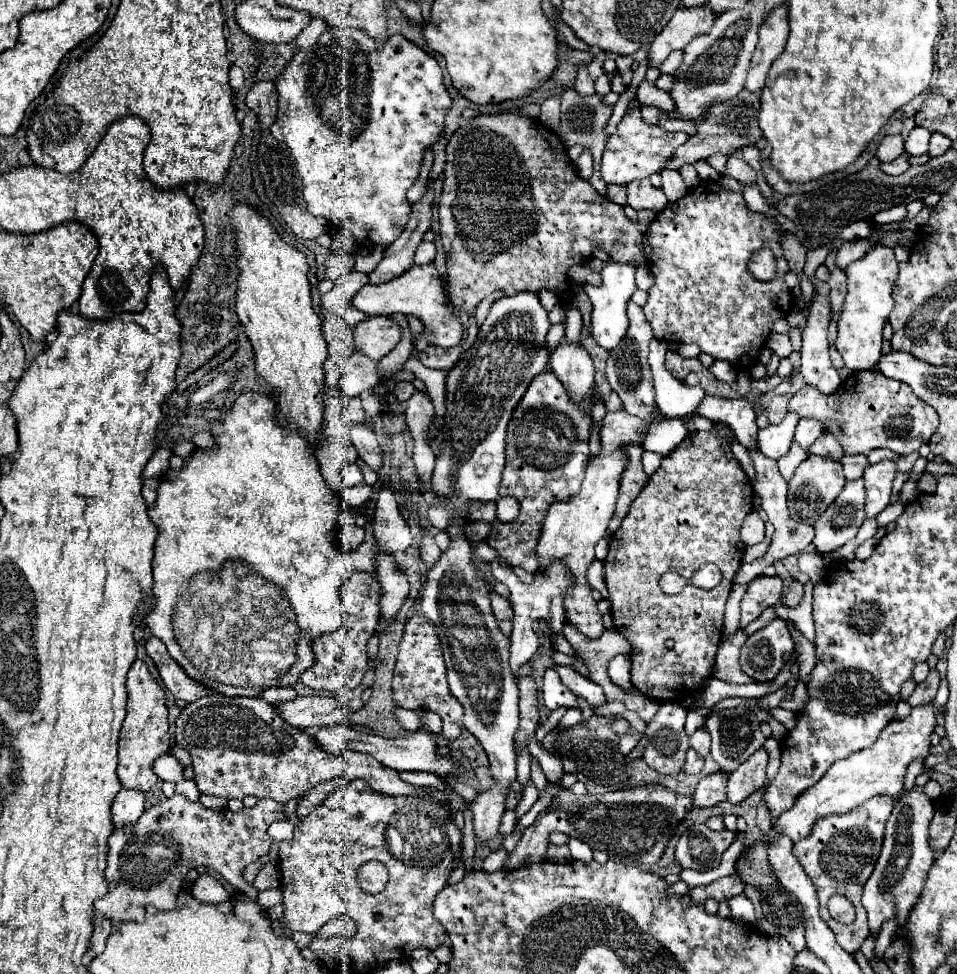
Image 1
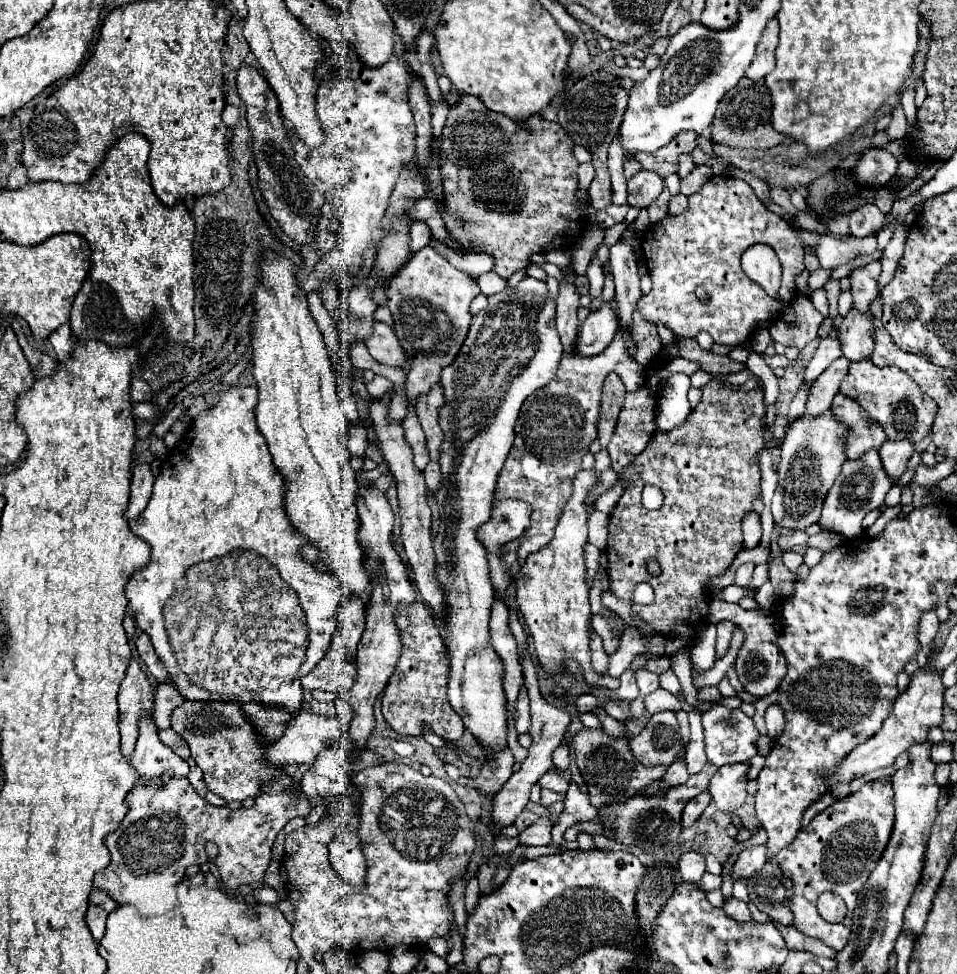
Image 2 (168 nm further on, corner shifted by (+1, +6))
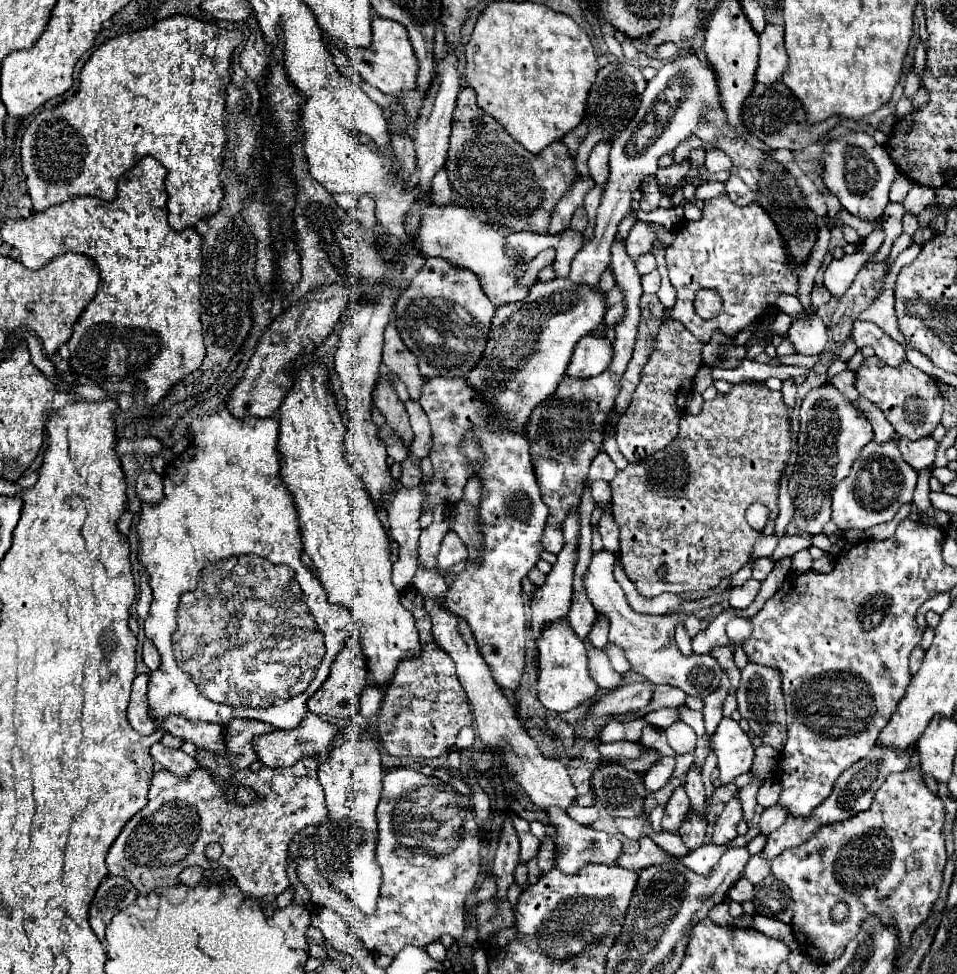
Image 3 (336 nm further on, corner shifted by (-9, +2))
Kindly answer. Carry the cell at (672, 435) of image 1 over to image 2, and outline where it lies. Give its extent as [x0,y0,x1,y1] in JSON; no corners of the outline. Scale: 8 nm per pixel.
[655,374,691,432]

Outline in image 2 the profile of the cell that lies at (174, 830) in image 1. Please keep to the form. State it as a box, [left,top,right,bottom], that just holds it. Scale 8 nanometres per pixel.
[93,778,307,916]

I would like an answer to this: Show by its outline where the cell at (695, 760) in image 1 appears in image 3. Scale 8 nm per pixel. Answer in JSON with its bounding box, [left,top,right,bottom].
[661,788,689,832]

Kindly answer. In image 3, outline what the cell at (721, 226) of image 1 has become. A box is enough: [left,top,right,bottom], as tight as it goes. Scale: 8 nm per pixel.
[665,194,799,342]

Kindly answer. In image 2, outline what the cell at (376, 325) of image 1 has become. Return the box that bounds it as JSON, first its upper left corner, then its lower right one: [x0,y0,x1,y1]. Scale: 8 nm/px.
[365,322,405,368]

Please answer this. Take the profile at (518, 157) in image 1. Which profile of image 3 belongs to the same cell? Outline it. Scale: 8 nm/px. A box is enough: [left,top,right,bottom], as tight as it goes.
[445,88,577,234]

